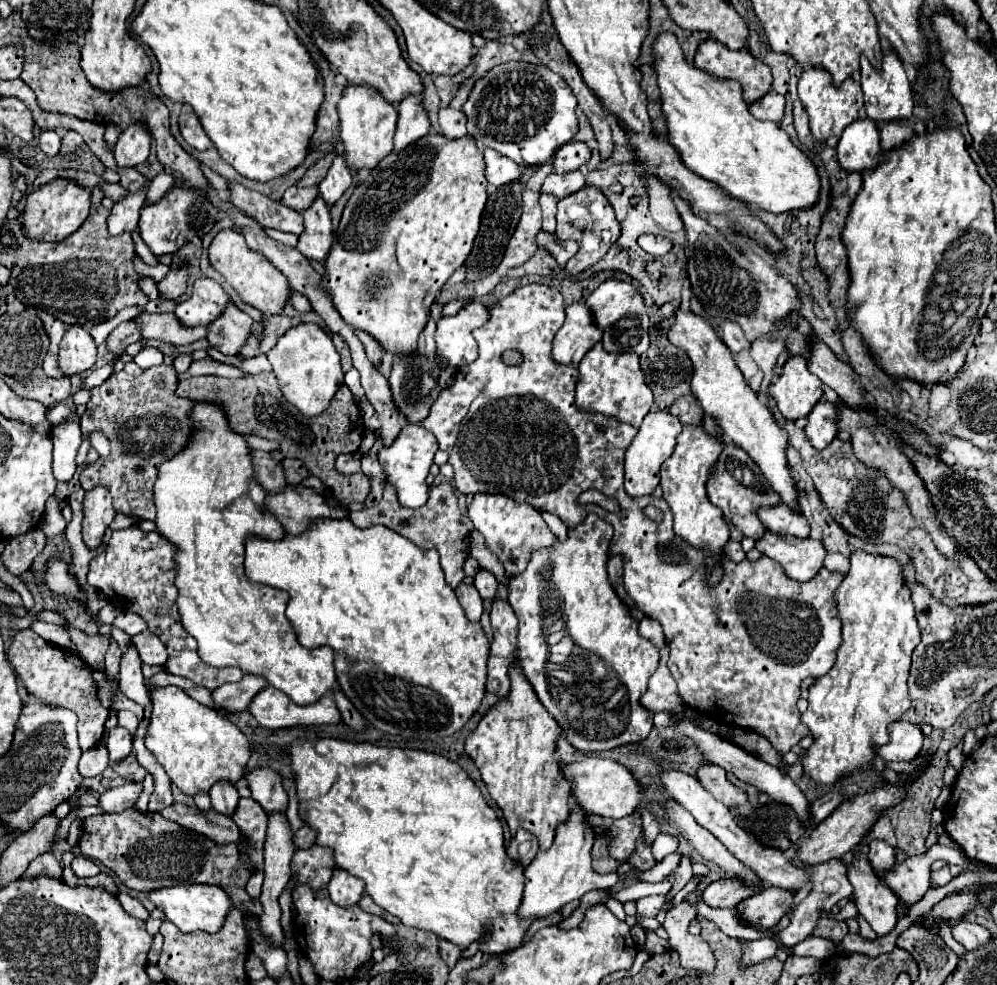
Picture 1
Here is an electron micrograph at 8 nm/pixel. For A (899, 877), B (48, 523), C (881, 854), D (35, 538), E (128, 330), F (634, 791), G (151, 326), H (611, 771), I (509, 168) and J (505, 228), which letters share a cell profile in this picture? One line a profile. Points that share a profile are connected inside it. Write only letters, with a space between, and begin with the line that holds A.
A
B
C
D
E
F H
G
I
J

